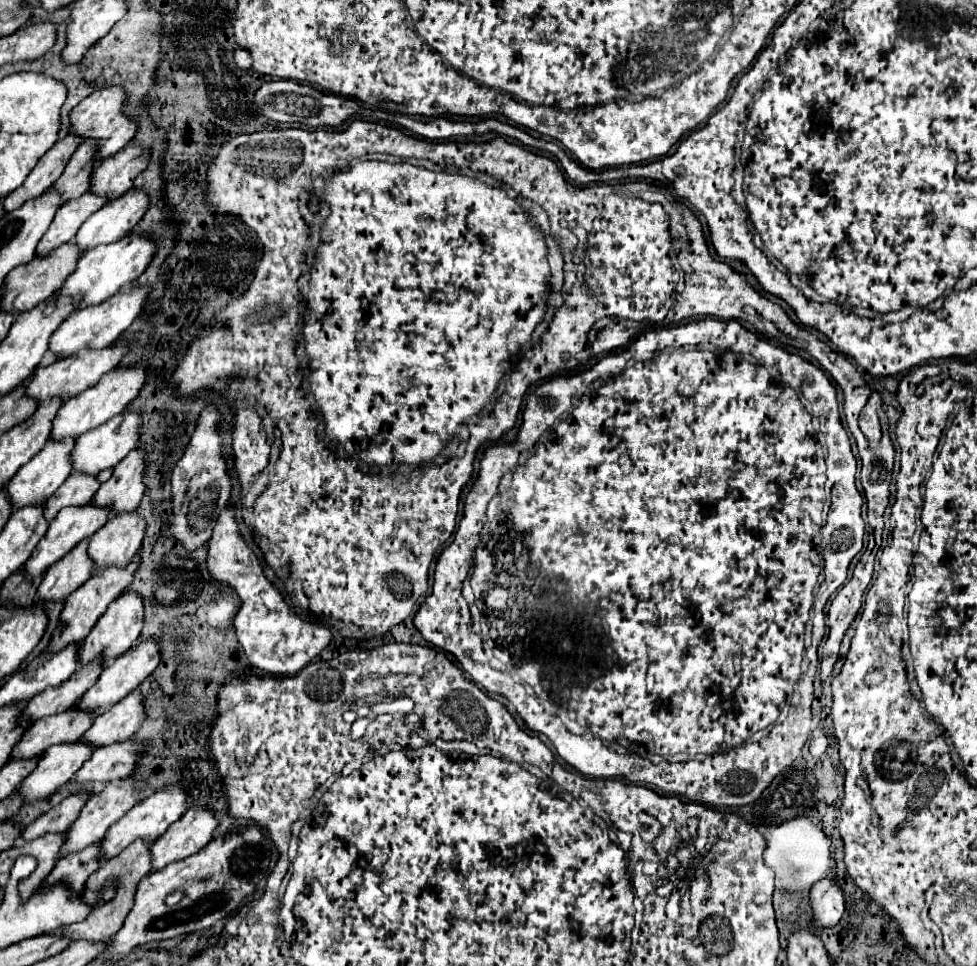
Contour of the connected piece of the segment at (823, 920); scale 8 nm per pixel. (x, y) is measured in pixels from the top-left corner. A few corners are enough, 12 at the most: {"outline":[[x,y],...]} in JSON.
{"outline":[[820,879],[810,891],[814,921],[836,925],[844,893],[836,879]]}

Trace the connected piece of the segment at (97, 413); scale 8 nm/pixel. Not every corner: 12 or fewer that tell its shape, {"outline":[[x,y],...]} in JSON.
{"outline":[[146,363],[112,369],[64,401],[52,439],[78,437],[122,413]]}

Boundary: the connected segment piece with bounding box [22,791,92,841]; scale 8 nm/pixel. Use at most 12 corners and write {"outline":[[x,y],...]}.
{"outline":[[90,791],[68,795],[24,829],[32,841],[66,831],[86,805]]}

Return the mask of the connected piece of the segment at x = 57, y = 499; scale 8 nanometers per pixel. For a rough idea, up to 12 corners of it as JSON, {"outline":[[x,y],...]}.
{"outline":[[72,473],[46,501],[52,521],[62,507],[90,503],[100,483]]}

